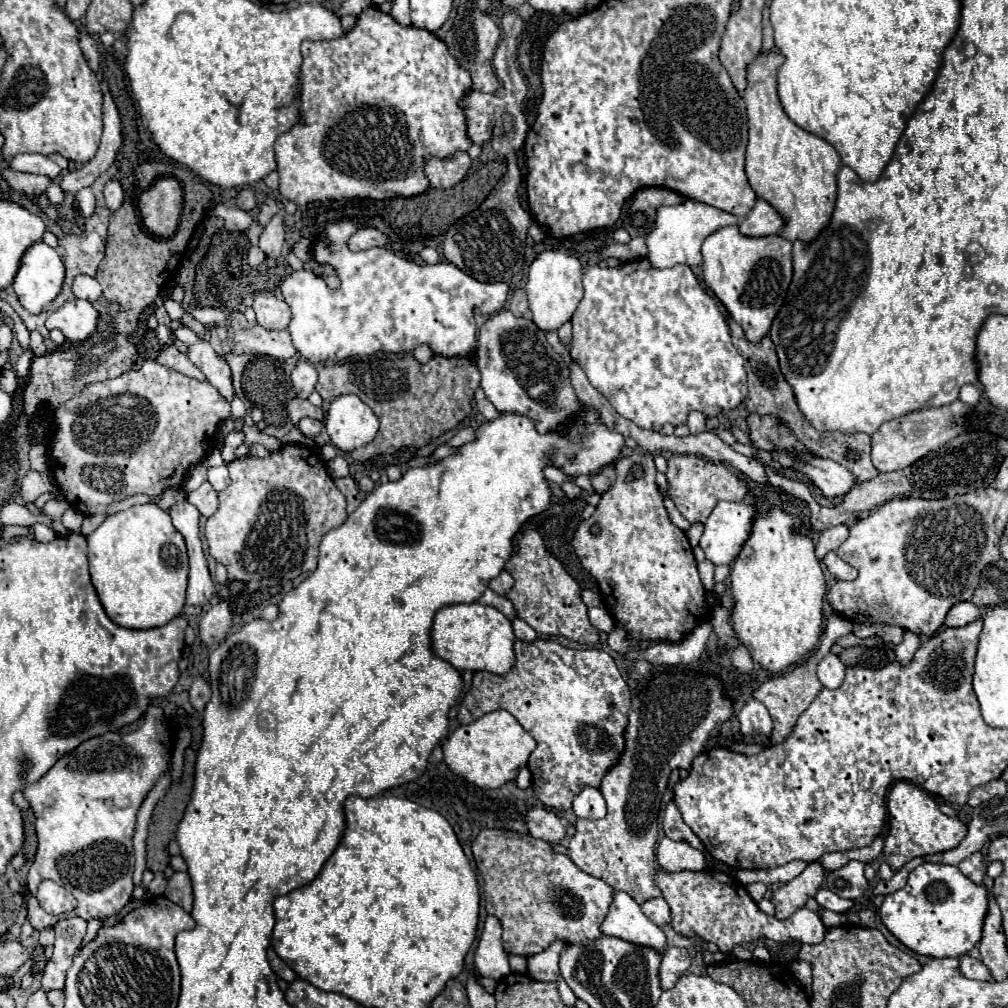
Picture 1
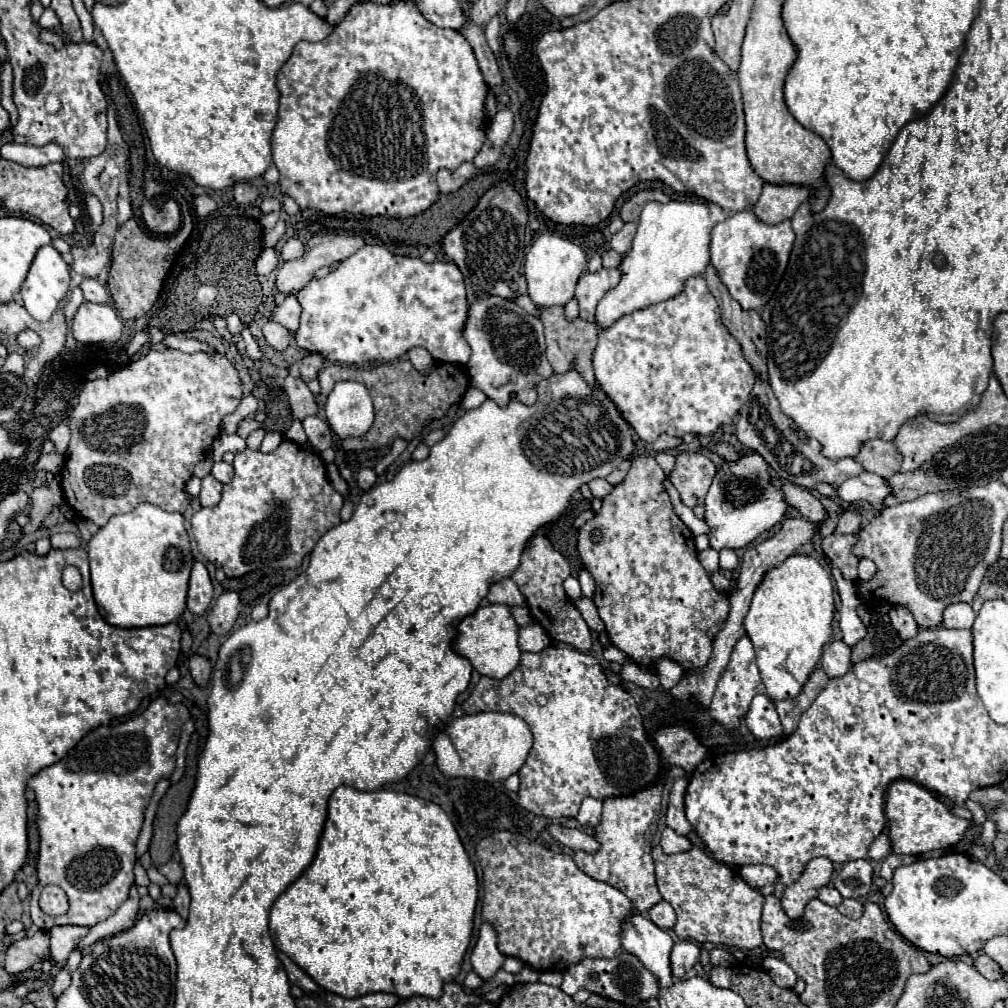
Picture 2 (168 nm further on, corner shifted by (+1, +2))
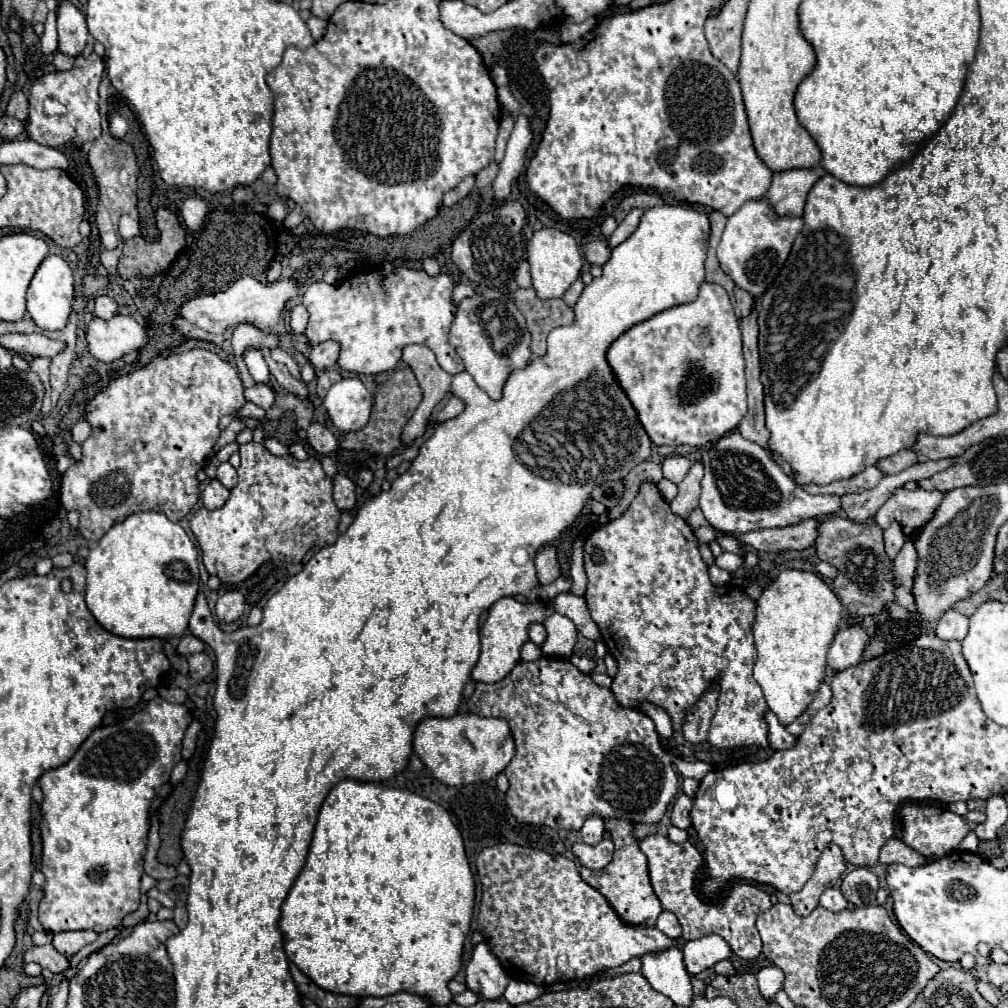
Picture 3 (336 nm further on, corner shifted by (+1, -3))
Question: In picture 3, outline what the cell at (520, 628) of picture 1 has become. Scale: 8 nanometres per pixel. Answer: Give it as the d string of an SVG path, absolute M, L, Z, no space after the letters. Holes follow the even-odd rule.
M525 642L521 648L521 660L537 660L541 656L541 648L533 642Z

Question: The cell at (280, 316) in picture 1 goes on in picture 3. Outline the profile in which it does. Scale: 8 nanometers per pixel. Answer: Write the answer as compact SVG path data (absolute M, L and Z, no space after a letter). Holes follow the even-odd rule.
M295 304L293 310L291 310L291 332L295 334L303 334L305 332L305 326L307 326L307 318L309 318L309 312L305 310L303 304Z

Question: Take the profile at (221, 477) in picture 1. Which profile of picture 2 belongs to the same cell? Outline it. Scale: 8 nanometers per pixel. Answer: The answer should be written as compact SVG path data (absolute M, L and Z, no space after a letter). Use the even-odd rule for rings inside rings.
M219 461L219 463L213 463L213 469L211 469L211 475L221 481L221 483L229 483L233 479L233 467L225 461Z

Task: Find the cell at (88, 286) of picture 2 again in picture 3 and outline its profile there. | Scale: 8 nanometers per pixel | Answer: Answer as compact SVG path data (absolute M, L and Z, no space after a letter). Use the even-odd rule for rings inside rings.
M97 296L93 314L103 318L103 320L109 320L109 318L113 318L117 314L117 302L113 298L109 298L109 296Z

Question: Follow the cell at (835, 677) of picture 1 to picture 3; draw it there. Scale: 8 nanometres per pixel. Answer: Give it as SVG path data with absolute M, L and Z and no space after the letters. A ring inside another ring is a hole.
M861 624L841 628L835 634L835 640L829 648L827 666L833 672L841 672L841 670L857 664L861 660L865 642L867 642L867 634L865 634L865 628Z

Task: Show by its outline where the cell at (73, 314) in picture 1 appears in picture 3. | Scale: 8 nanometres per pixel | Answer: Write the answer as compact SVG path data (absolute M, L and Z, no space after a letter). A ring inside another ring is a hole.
M117 314L111 320L95 316L87 324L89 352L101 362L113 362L131 350L139 350L143 344L147 344L145 328L131 316Z

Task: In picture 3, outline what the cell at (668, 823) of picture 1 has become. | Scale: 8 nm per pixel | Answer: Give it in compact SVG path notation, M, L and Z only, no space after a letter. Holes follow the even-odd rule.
M679 794L673 808L671 808L671 824L687 830L691 826L691 818L689 818L691 808L693 808L693 800L685 794Z

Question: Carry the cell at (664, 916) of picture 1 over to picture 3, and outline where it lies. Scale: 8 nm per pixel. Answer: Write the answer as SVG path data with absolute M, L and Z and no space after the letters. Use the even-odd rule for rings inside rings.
M661 912L655 926L669 938L679 938L681 936L681 926L679 926L677 916L673 912Z

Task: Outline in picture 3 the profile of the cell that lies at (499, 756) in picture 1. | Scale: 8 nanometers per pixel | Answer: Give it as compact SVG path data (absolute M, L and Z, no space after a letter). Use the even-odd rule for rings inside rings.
M455 714L451 718L425 718L415 730L413 750L439 782L447 786L463 786L497 778L515 756L515 740L503 718Z

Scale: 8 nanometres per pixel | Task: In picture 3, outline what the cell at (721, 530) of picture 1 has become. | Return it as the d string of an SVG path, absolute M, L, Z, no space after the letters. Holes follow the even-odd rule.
M739 432L723 436L709 452L703 456L705 476L701 480L701 510L709 524L723 532L723 534L747 534L759 528L783 528L787 524L799 524L799 520L807 518L821 518L829 516L841 510L839 496L811 496L793 480L789 480L781 468L769 458L767 450L763 450L759 444L745 440Z

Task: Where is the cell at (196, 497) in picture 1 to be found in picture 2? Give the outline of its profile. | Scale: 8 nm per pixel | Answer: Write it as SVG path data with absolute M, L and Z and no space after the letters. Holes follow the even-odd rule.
M213 475L203 477L201 493L199 493L201 505L203 505L203 507L213 507L213 505L217 505L217 503L221 501L221 489L223 489L223 485L221 485Z

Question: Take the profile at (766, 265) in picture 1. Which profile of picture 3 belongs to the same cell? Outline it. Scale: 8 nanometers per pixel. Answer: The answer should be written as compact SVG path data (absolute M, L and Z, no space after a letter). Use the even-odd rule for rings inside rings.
M751 200L745 202L733 216L727 218L727 226L723 230L721 242L717 246L717 258L727 272L727 276L735 282L737 288L743 288L753 298L761 298L763 292L771 286L779 270L783 268L795 236L801 232L803 220L801 218L783 218L777 216L767 200Z

